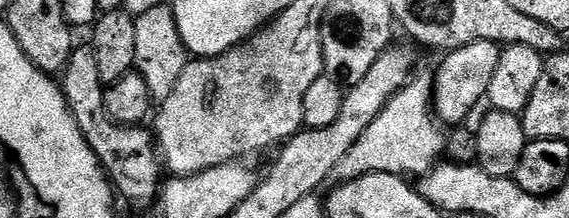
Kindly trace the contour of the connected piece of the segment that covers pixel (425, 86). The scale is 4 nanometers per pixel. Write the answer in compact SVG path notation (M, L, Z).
M416 73L407 83L407 87L404 90L398 90L387 102L387 107L383 109L381 116L377 116L377 120L373 120L373 124L369 124L369 128L365 128L365 132L361 132L361 140L357 140L357 144L353 144L353 148L349 148L349 152L345 152L345 156L339 161L337 168L333 168L331 178L336 183L342 184L357 180L366 174L400 174L403 176L428 174L432 166L440 161L445 150L445 142L441 134L439 138L440 127L437 125L437 119L433 113L432 89L432 75Z

